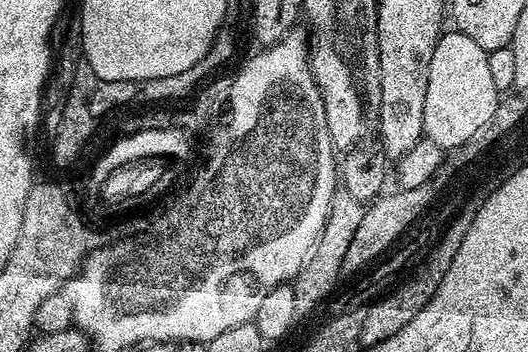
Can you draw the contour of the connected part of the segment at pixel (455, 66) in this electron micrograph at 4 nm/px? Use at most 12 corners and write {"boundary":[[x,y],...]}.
{"boundary":[[446,30],[431,53],[424,138],[461,146],[499,93],[488,51]]}

